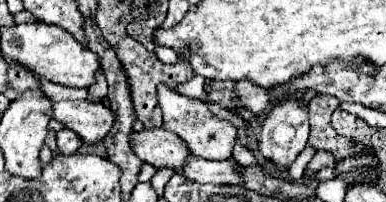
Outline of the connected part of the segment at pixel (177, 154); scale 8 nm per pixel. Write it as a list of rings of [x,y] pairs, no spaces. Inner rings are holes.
[[[165,128],[133,132],[131,148],[143,162],[155,168],[181,170],[189,156],[189,152],[181,148],[181,140],[177,140],[177,136]]]

